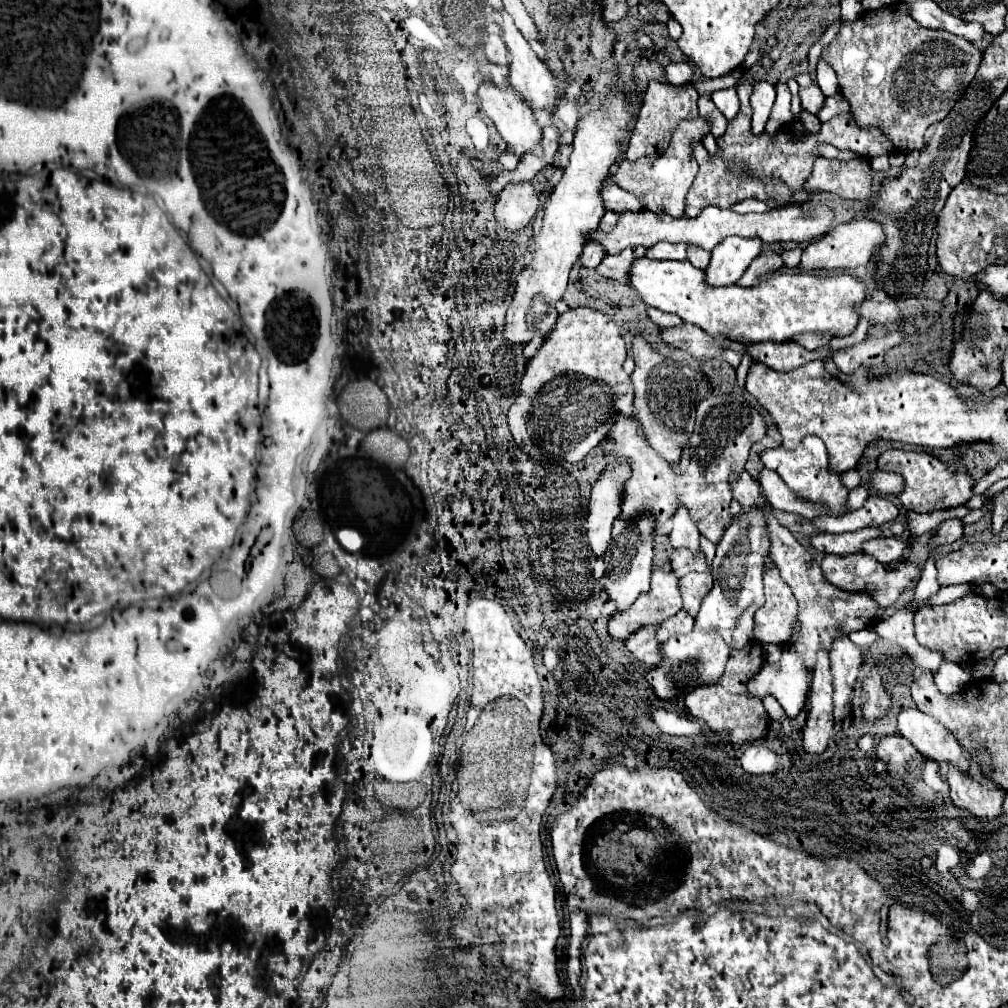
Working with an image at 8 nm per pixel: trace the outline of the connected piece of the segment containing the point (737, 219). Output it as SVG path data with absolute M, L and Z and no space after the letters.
M706 207L698 217L688 219L680 217L674 219L670 215L658 215L652 211L638 211L638 213L622 213L618 223L612 227L612 231L602 231L600 227L586 235L588 243L602 245L606 255L616 255L624 251L626 247L652 247L658 241L670 241L670 243L694 243L708 251L712 251L718 243L722 243L726 237L758 237L764 243L780 243L780 241L810 241L818 239L824 233L828 233L828 227L834 219L834 213L826 207L816 207L810 213L802 213L800 207L784 207L784 209L772 209L766 213L748 213L740 215L730 209L718 209L718 207Z

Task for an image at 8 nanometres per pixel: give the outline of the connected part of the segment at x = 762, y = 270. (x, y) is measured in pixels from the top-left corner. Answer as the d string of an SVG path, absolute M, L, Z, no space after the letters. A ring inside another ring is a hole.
M766 253L766 255L760 255L758 259L754 259L754 263L750 263L750 267L746 269L746 273L742 275L742 279L736 283L740 287L754 287L754 283L768 275L768 273L774 273L778 269L782 269L784 263L780 259L778 253Z

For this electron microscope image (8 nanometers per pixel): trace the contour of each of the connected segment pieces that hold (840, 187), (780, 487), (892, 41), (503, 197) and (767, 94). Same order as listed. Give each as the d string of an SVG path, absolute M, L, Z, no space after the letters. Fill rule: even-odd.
M820 157L814 163L810 179L806 181L806 189L812 197L818 193L836 193L846 199L866 201L872 193L870 171L868 159L838 161Z
M764 469L760 479L758 479L762 493L766 495L766 505L770 509L780 509L780 511L788 511L788 513L796 513L802 515L806 519L816 519L822 513L826 513L828 509L822 503L812 503L812 501L804 501L800 497L796 497L786 483L772 471Z
M894 3L884 9L868 11L858 21L846 23L840 27L836 39L828 45L828 49L822 53L822 57L832 65L838 77L840 93L846 97L846 101L852 107L852 113L860 127L878 127L882 129L896 145L898 151L908 153L914 149L922 149L922 137L924 131L936 123L942 121L954 103L964 95L966 87L974 79L980 57L978 49L952 33L938 31L938 29L926 29L918 25L906 3Z
M532 183L508 185L502 189L496 207L494 219L506 231L522 231L538 213L538 195L534 193Z
M768 81L754 83L754 91L750 95L750 107L752 107L752 129L754 135L764 131L764 125L768 121L770 109L774 105L774 85Z

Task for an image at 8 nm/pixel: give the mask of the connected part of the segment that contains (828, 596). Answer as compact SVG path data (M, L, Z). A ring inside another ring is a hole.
M766 517L766 535L770 539L770 551L768 555L776 561L776 567L782 575L782 579L790 585L794 591L794 597L798 599L800 611L798 611L798 621L800 621L800 631L796 633L796 645L794 651L804 657L804 667L814 667L816 665L816 653L820 649L830 651L832 643L856 629L864 629L876 619L884 615L884 609L864 591L842 591L830 583L824 581L820 565L812 559L812 555L802 547L794 535L778 523L776 517Z

